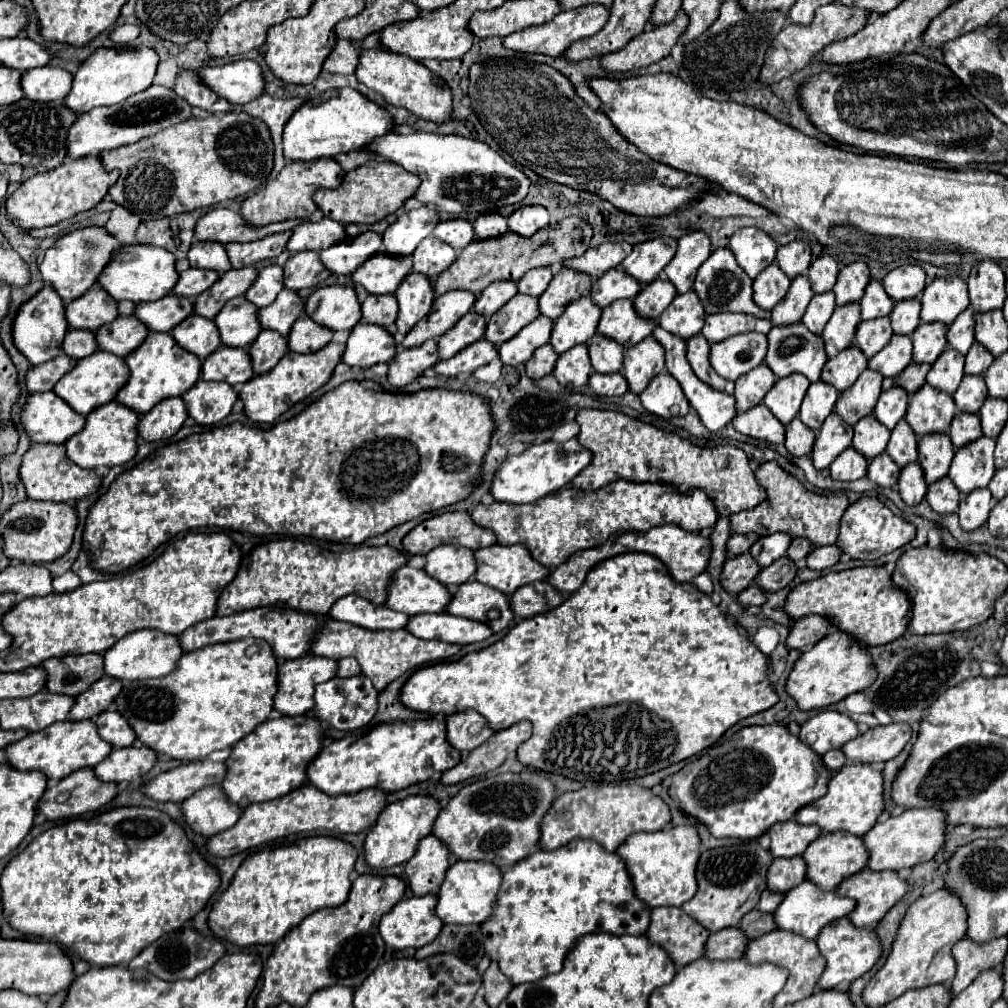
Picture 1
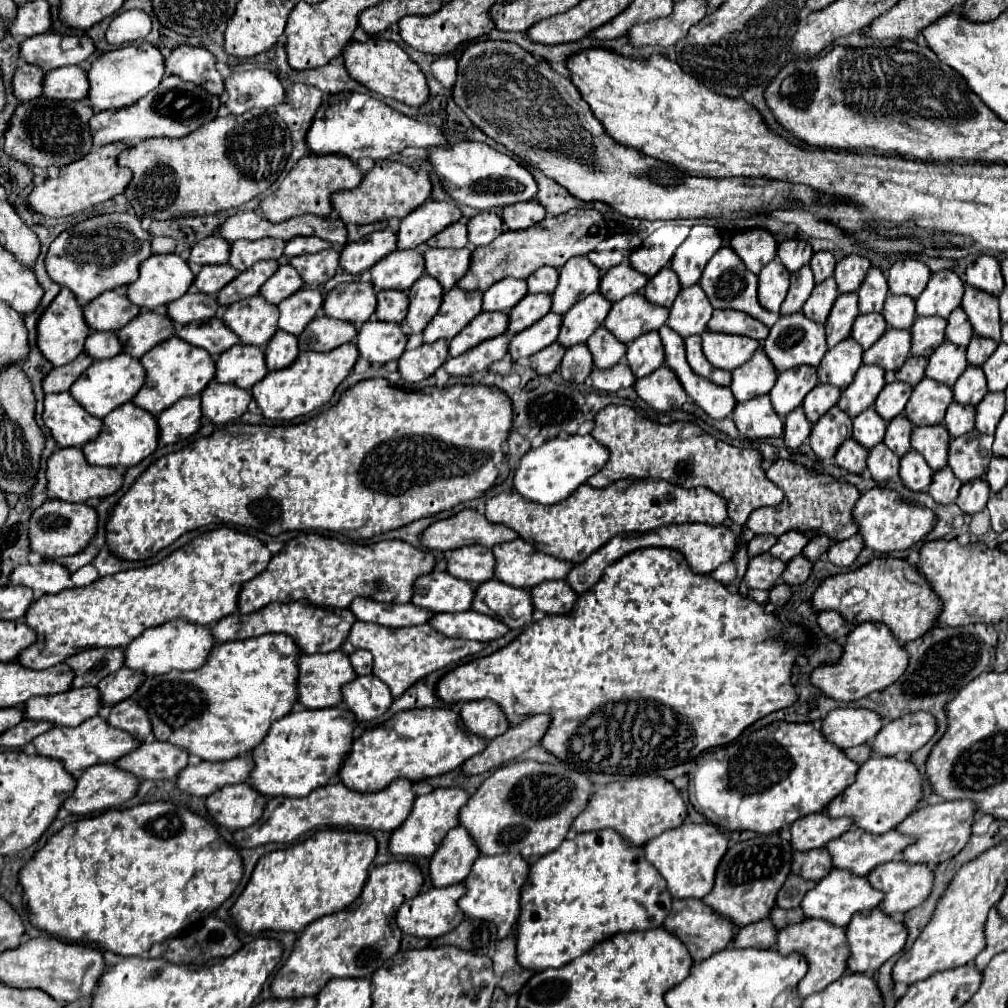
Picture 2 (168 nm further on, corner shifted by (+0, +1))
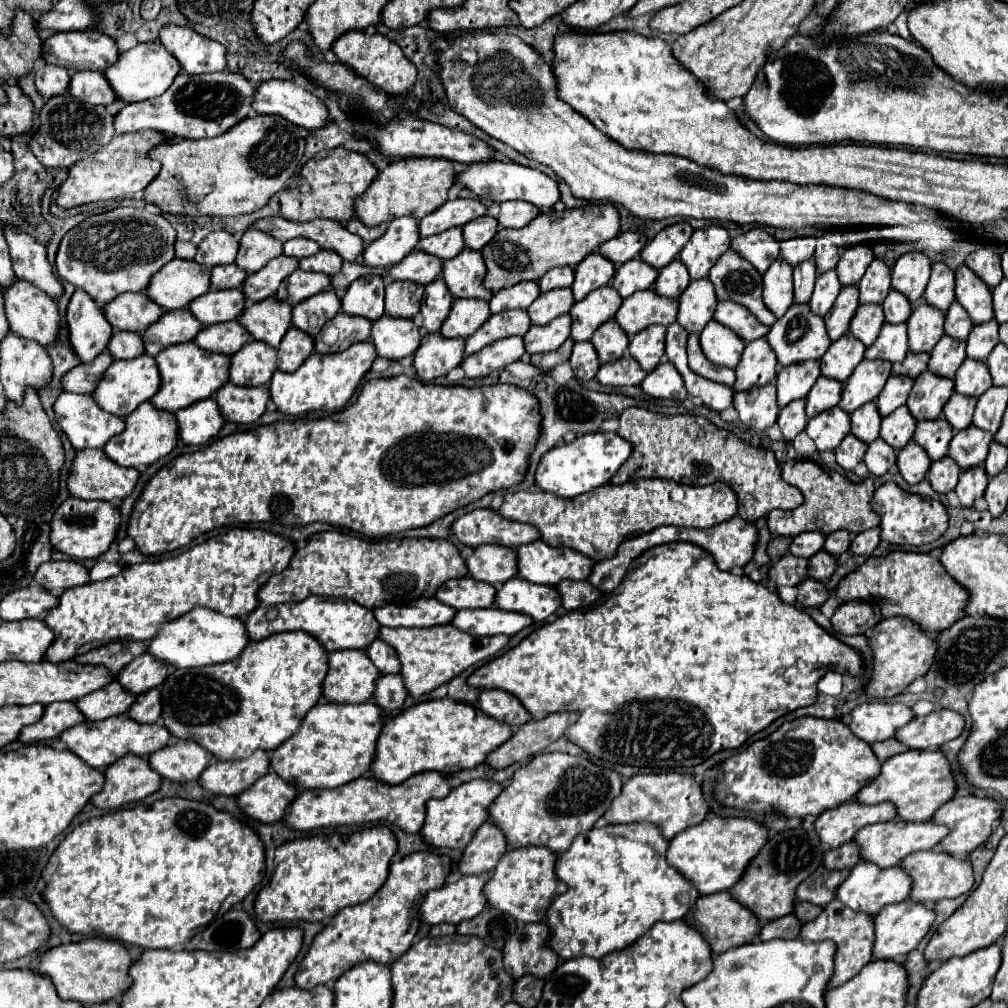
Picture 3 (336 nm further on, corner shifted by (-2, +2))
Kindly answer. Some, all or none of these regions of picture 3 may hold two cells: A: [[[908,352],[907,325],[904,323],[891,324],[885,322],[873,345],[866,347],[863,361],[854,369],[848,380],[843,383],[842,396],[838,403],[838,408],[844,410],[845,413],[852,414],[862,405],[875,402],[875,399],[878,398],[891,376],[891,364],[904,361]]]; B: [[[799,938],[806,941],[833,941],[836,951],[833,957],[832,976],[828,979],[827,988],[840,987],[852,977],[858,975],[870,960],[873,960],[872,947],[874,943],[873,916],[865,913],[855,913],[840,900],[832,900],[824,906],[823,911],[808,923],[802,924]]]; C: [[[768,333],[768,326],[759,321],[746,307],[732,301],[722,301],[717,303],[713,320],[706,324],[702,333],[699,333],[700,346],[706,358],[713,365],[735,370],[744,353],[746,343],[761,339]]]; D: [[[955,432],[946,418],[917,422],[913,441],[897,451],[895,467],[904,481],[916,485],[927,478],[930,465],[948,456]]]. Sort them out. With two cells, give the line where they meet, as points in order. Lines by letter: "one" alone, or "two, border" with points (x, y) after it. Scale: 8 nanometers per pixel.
A: two, border (864, 358), (882, 358), (891, 363)
B: one
C: two, border (713, 320), (724, 324), (746, 342)
D: two, border (913, 441), (921, 447), (932, 462)

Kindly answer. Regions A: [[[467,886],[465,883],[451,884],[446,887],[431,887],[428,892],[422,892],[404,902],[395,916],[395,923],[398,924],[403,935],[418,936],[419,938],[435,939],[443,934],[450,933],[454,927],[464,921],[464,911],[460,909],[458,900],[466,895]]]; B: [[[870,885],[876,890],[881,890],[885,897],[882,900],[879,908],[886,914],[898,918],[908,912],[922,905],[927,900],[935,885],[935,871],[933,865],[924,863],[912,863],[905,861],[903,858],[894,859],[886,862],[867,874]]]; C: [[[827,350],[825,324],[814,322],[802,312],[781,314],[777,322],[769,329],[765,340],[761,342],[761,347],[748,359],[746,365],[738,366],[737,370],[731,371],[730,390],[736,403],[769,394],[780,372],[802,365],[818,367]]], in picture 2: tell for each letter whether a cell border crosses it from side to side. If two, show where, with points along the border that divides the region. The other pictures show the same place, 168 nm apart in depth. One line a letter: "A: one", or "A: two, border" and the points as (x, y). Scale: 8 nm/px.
A: one
B: one
C: two, border (762, 347), (770, 360), (778, 373)

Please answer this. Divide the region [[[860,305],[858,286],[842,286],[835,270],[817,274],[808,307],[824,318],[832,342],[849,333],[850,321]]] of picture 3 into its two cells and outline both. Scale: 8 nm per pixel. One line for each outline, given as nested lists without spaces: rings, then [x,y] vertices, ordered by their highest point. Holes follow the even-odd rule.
[[[835,270],[817,274],[814,291],[808,301],[808,307],[811,308],[812,313],[825,317],[826,313],[832,309],[841,289],[842,285]]]
[[[842,286],[832,309],[823,317],[832,342],[849,333],[850,321],[860,305],[858,286]]]

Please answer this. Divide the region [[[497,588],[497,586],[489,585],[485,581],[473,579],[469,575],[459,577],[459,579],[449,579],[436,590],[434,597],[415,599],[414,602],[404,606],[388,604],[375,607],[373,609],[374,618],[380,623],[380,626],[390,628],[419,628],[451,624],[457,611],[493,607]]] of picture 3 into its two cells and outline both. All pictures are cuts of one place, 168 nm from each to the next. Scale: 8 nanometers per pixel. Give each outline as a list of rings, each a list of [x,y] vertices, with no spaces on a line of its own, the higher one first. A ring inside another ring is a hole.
[[[472,576],[449,579],[436,590],[434,597],[457,611],[493,607],[497,586],[478,581]]]
[[[435,597],[415,599],[404,606],[388,604],[373,609],[380,626],[390,628],[419,628],[451,624],[456,609]]]

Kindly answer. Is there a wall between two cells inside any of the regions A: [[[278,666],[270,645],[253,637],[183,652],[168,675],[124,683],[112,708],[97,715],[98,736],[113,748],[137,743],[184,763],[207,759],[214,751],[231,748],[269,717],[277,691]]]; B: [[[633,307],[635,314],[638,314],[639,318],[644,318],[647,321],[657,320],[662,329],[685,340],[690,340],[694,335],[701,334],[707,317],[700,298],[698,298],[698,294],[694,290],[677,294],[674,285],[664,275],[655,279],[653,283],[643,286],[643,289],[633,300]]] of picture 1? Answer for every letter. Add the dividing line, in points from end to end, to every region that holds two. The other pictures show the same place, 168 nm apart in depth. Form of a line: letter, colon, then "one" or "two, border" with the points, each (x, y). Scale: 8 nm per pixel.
A: two, border (111, 708), (129, 724), (136, 742)
B: two, border (677, 294), (666, 307), (657, 320)

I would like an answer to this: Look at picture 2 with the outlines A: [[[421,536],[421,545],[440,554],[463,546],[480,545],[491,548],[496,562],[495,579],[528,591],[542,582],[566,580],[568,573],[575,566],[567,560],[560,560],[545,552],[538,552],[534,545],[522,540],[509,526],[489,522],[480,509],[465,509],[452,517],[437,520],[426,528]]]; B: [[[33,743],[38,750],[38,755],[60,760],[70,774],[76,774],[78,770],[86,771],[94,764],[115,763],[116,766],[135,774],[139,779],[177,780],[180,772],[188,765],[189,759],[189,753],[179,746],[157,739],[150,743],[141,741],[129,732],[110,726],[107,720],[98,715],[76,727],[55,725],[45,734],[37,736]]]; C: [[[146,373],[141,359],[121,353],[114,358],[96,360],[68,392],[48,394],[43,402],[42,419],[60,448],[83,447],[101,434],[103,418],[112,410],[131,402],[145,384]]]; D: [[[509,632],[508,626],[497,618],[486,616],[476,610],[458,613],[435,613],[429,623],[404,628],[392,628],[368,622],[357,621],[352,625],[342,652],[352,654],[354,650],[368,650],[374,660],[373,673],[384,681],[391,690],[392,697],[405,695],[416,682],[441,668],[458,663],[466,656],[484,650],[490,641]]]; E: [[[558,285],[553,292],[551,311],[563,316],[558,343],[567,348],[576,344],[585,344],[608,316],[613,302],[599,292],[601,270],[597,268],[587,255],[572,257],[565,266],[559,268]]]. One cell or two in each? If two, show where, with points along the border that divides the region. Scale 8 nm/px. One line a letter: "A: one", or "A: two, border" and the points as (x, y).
A: two, border (518, 537), (498, 543), (491, 549)
B: two, border (143, 743), (123, 755), (115, 763)
C: two, border (69, 391), (90, 413), (102, 419)
D: two, border (428, 624), (448, 637), (474, 639), (487, 643)
E: two, border (598, 291), (592, 291), (582, 297), (562, 315)

